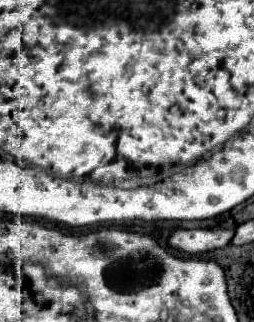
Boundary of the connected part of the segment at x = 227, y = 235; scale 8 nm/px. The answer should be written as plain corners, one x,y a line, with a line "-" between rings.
224,228
176,230
168,238
168,244
172,248
178,248
178,250
188,252
188,254
200,254
200,252
210,252
210,250
228,246
232,236
234,236
234,230
224,230

